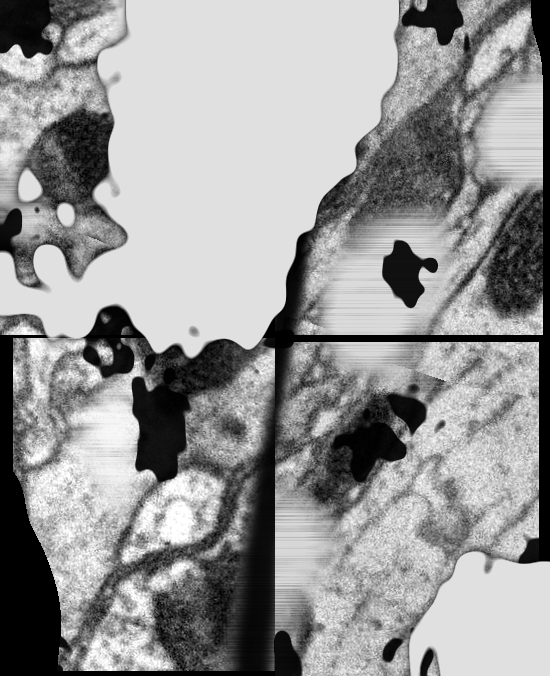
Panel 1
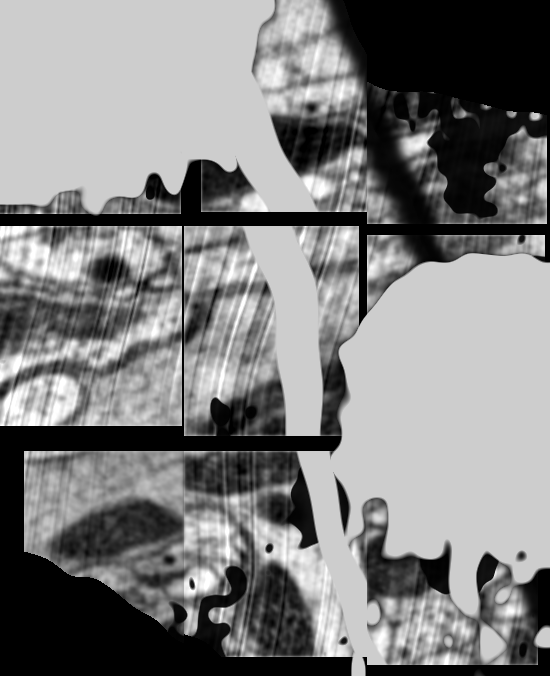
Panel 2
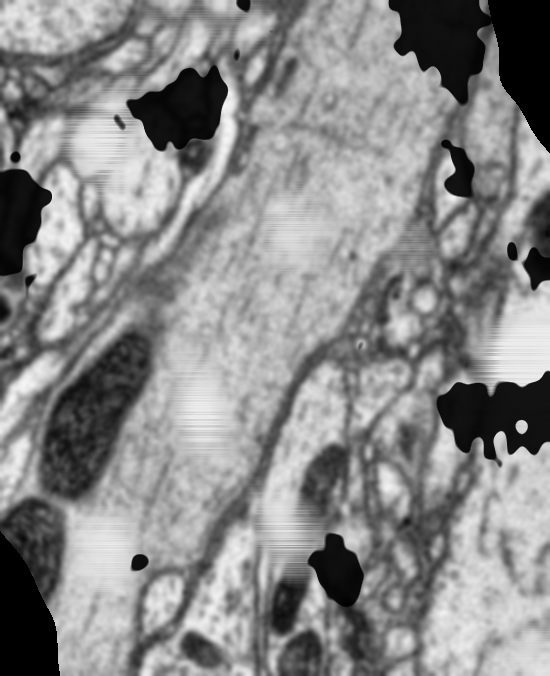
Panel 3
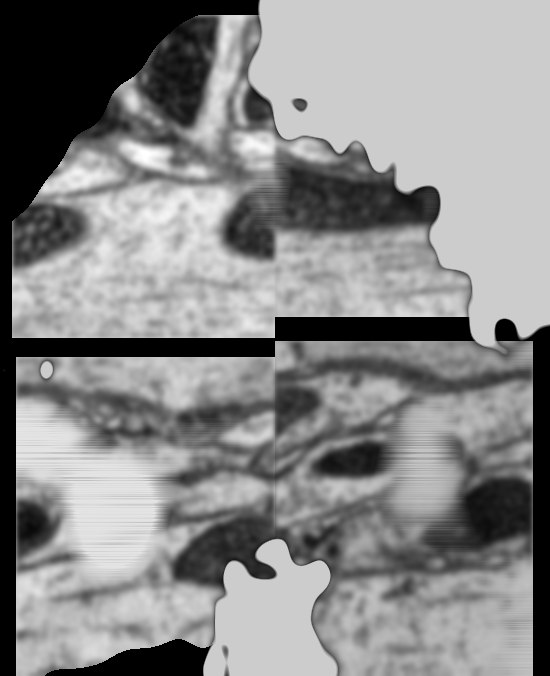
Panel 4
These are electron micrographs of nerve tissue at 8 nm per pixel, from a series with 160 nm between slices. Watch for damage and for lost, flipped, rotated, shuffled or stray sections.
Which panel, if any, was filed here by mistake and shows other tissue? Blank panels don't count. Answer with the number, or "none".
none

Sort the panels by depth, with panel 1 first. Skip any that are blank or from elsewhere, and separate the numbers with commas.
1, 2, 4, 3

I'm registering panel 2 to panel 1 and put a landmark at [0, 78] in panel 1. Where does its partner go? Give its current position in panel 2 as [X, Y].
[463, 651]

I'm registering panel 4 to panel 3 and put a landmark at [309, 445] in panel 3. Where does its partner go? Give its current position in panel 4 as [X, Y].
[455, 421]

